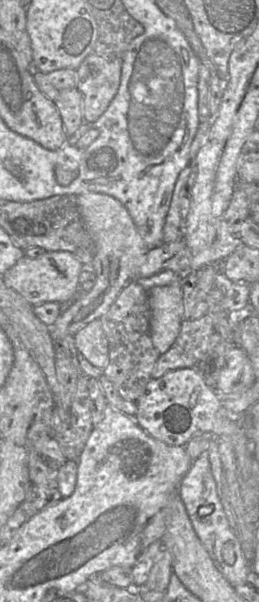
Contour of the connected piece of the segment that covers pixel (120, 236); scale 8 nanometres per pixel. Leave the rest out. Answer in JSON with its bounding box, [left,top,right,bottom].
[50,193,147,344]

